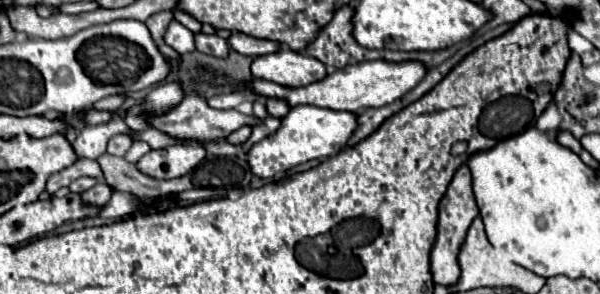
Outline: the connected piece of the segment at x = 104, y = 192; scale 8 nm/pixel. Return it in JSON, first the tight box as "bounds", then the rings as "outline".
{"bounds":[81,182,113,206],"outline":[[[97,182],[91,190],[83,192],[81,198],[89,204],[97,204],[97,206],[103,206],[111,200],[111,194],[113,194],[113,188],[107,184],[107,182]]]}

